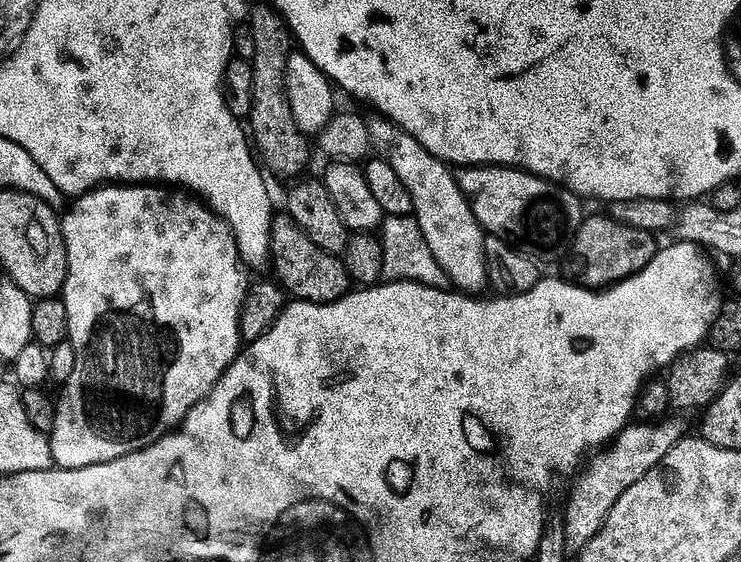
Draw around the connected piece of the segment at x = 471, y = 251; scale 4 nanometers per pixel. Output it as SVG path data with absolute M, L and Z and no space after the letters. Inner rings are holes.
M375 115L367 119L372 152L389 162L397 171L398 178L410 191L414 201L413 217L436 262L447 274L449 283L465 295L481 295L490 284L485 262L486 233L474 216L473 208L462 194L459 179L444 161L434 158L417 139L406 134L387 117ZM453 172L453 174L451 173Z

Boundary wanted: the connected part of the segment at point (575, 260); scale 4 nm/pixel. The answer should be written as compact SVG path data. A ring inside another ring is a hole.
M608 214L589 215L576 231L576 236L570 241L570 247L567 249L569 272L567 275L581 288L593 290L610 288L646 270L646 266L654 262L658 251L656 240L657 237L653 233L623 225Z

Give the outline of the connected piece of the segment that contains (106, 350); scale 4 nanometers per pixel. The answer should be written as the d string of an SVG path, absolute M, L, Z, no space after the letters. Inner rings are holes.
M101 186L94 192L73 199L71 204L72 209L62 216L69 260L69 274L64 283L62 299L70 318L68 338L74 346L74 354L78 354L78 362L74 362L74 374L70 374L68 381L62 385L64 397L59 397L56 405L56 426L50 433L50 439L53 465L66 470L78 470L114 462L118 458L149 448L169 432L175 432L194 405L211 394L214 386L242 351L239 324L250 287L250 272L240 255L232 227L203 200L187 191L177 190L172 186Z

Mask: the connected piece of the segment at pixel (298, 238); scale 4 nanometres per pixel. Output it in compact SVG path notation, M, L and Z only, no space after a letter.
M276 214L272 217L272 258L271 267L276 267L275 279L295 299L329 304L340 300L353 291L354 283L345 268L341 257L335 253L322 250L310 242L308 235L293 222L287 214Z

